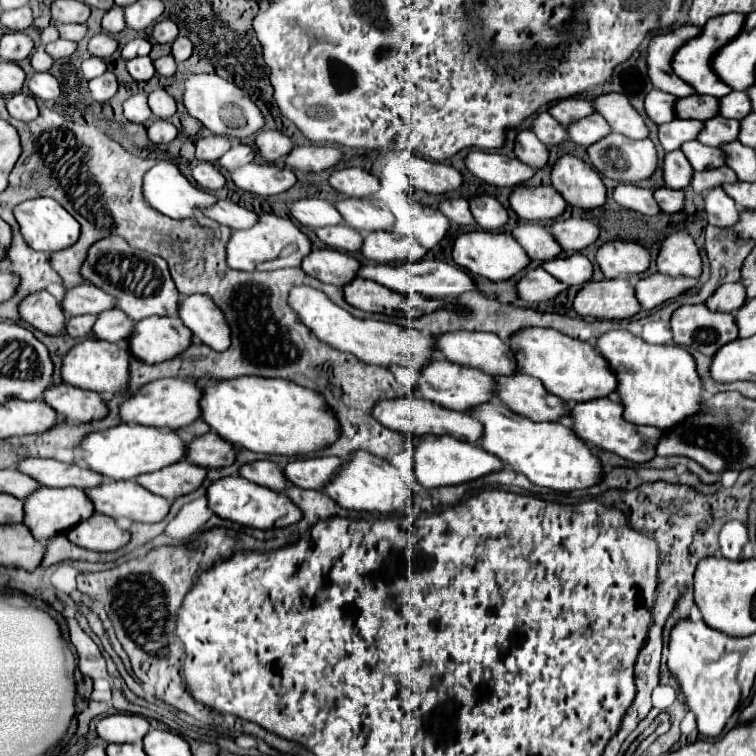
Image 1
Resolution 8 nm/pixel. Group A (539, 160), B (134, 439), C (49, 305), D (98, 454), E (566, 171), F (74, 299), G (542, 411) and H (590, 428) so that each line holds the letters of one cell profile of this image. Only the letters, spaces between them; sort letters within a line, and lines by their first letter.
A
B D
C
E
F
G
H

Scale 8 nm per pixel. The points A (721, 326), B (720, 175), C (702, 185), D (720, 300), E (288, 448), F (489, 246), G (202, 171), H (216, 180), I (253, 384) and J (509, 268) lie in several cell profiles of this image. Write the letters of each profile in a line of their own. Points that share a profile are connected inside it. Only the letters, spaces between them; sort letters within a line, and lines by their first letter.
A
B C
D
E I
F J
G H

